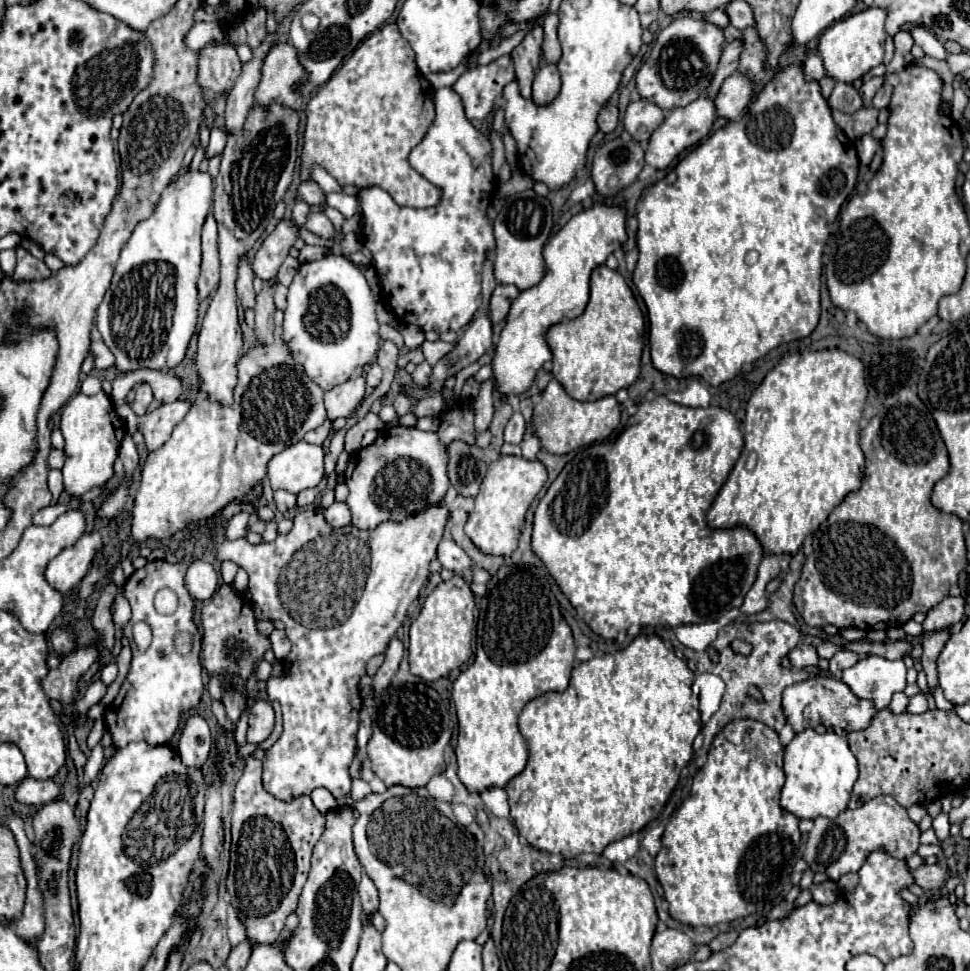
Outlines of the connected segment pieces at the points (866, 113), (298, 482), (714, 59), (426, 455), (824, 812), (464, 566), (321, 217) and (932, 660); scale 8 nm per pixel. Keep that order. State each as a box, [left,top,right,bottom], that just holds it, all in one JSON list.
[[832,107,878,139],[268,441,324,495],[636,15,724,111],[344,427,450,531],[780,729,858,819],[436,539,474,583],[306,213,336,239],[918,629,950,693]]

